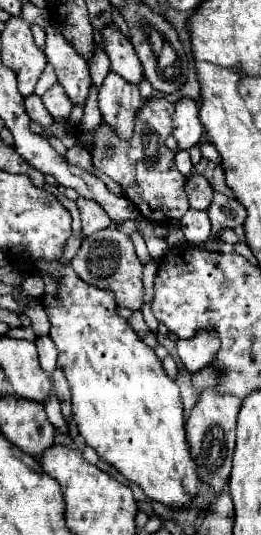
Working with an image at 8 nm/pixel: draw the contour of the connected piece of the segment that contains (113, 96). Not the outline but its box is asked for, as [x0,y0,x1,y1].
[99,71,143,139]

